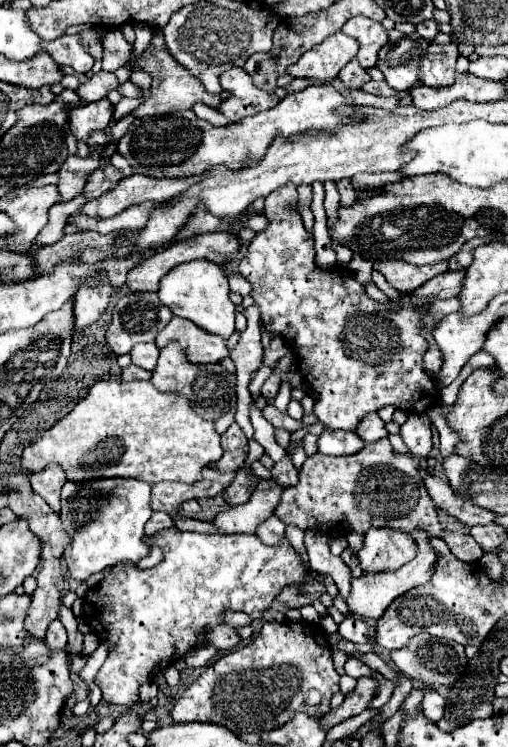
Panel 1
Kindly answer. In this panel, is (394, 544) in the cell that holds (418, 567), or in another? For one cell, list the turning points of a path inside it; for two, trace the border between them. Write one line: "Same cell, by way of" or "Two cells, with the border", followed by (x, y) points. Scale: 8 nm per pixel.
Two cells, with the border (364, 573), (374, 574), (395, 571), (403, 567), (408, 561), (411, 561), (416, 554), (416, 544), (410, 534)

